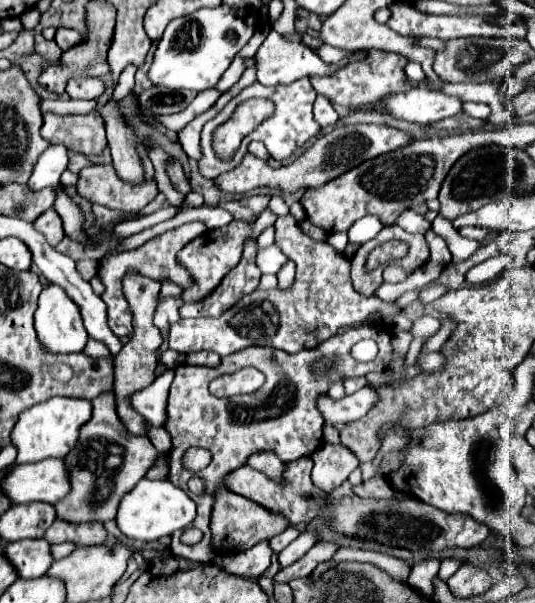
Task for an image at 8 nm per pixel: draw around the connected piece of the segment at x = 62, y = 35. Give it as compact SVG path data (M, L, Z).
M58 28L56 32L56 42L62 50L70 50L76 44L80 44L84 40L84 36L78 30L70 30L70 28Z

